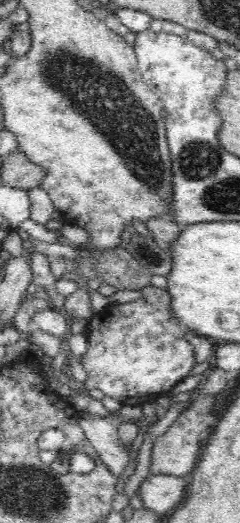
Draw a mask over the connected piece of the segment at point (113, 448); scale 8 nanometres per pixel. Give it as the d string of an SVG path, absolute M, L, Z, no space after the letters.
M123 405L117 415L106 417L94 416L86 412L79 413L78 425L86 434L91 446L95 448L103 465L114 476L123 474L129 464L130 448L120 441L119 427L142 416L141 407L130 405Z

